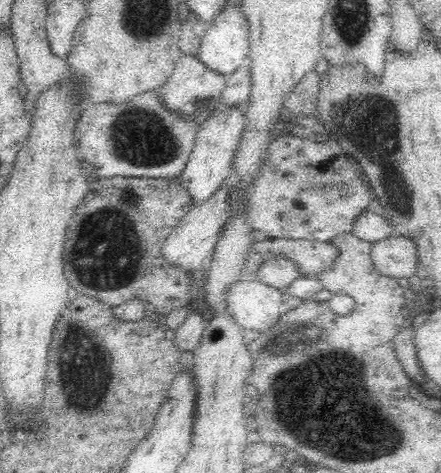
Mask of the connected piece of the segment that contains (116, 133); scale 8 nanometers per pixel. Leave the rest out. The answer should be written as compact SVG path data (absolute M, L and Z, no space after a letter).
M154 92L139 94L124 104L96 103L85 106L74 126L81 162L89 176L104 178L180 178L198 134L196 121L166 112Z

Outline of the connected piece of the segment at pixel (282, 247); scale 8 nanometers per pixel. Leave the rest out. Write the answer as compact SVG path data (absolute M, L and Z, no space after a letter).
M274 238L264 242L254 241L244 264L246 277L256 277L258 270L264 266L263 262L272 256L292 261L302 276L310 276L328 271L339 253L329 242L316 240Z

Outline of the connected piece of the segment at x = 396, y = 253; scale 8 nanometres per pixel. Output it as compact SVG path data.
M393 235L373 244L371 259L380 275L392 279L410 278L417 272L416 244L402 235Z

